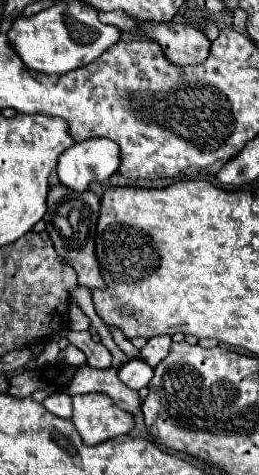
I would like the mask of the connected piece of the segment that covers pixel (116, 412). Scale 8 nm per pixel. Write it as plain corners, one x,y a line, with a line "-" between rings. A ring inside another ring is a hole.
104,393
76,395
72,397
72,403
74,403
72,423
76,425
86,445
98,445
100,441
126,435
134,427
132,415
120,411

